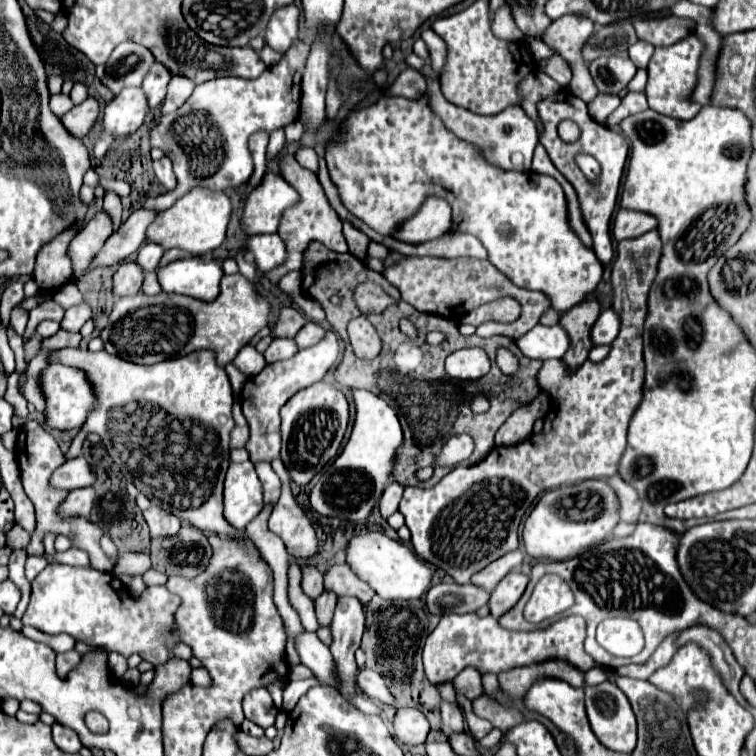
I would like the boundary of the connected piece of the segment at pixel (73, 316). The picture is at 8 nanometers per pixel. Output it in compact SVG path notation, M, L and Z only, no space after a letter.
M82 303L82 305L76 305L76 307L72 307L72 309L68 309L66 313L64 313L64 319L62 319L62 329L64 331L80 331L80 327L88 321L92 317L92 311L90 311L90 307L86 305L86 303Z

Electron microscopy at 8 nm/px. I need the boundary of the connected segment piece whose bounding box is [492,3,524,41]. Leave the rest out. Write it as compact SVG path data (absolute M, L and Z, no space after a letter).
M504 3L496 13L494 13L494 19L492 19L492 31L496 31L498 35L502 35L504 39L524 39L524 35L520 33L520 29L516 27L514 23L514 17L512 17L512 11L508 7L508 3Z

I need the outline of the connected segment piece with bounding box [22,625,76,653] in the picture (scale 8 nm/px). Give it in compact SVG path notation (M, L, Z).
M24 625L24 627L22 627L22 633L24 633L26 637L32 637L34 641L42 641L42 643L46 643L46 645L52 645L52 649L54 649L56 653L66 653L66 651L74 649L74 645L76 645L76 641L66 633L50 635L38 631L38 629L30 627L30 625Z

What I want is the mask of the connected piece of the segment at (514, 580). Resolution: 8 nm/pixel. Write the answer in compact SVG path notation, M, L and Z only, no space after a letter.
M520 571L508 573L496 585L496 589L492 591L492 597L490 597L490 603L488 603L490 615L494 619L500 619L504 613L508 613L518 603L518 599L522 597L526 585L528 585L528 577L526 575L522 575Z

